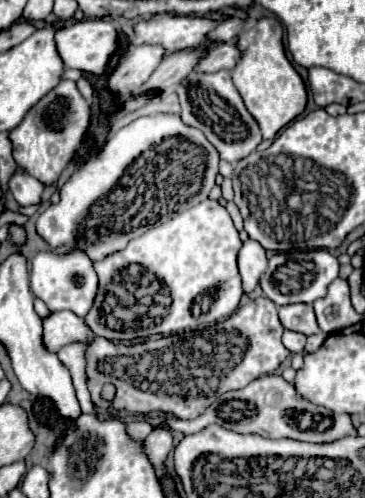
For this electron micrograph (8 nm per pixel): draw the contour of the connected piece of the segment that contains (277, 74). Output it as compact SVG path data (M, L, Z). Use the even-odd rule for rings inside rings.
M262 18L256 24L242 30L238 36L238 48L242 50L242 60L232 70L232 80L248 108L248 112L260 124L264 138L274 138L280 128L300 116L306 108L308 96L300 74L294 70L284 54L282 44L284 28L276 18Z

